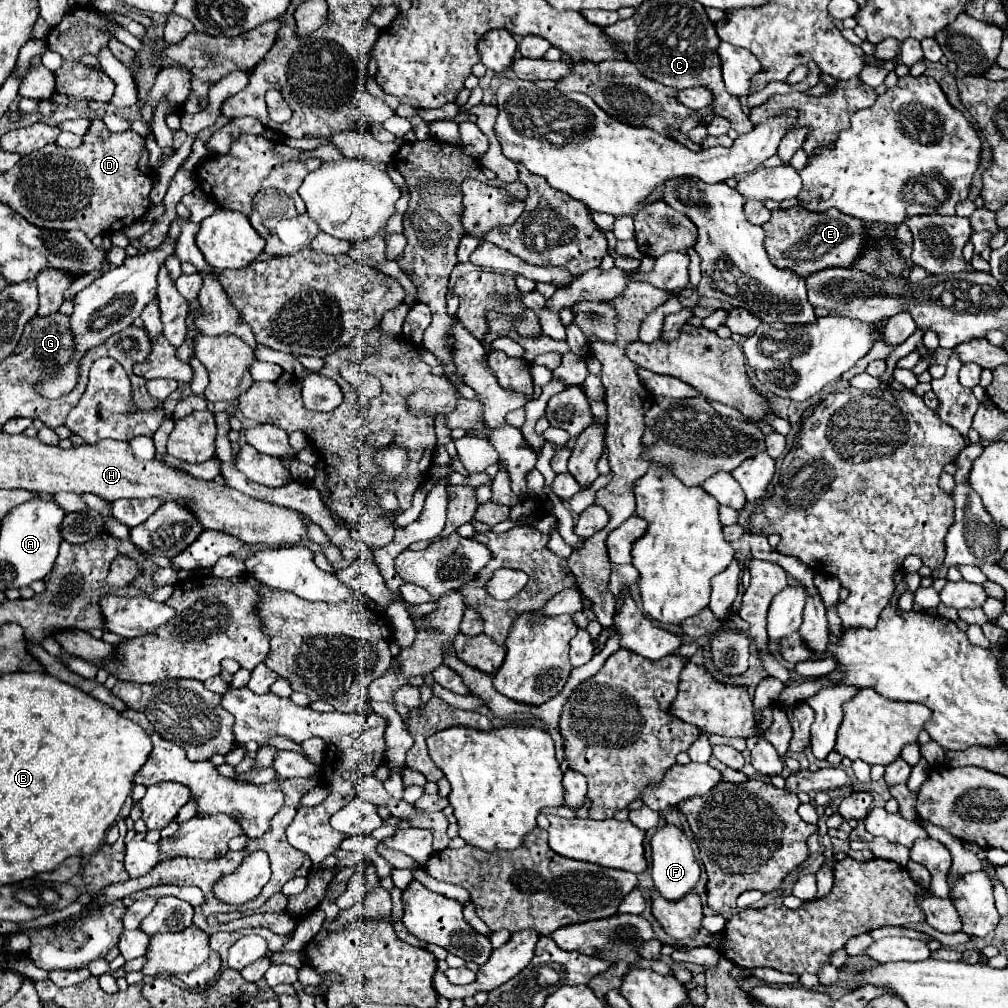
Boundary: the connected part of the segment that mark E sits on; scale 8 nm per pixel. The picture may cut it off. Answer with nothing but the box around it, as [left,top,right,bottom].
[763,207,865,277]

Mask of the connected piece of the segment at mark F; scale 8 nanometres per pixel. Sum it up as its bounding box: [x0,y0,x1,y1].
[651,825,701,901]

